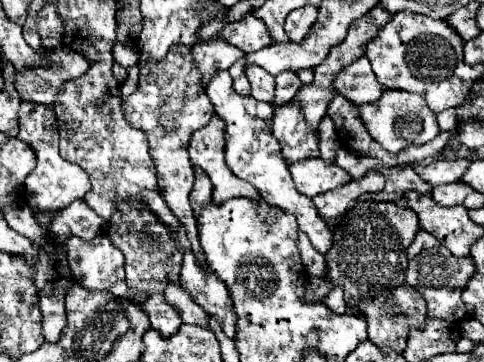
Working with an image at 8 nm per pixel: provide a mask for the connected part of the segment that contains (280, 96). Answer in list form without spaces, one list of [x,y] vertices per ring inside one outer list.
[[[281,72],[275,78],[275,100],[271,102],[271,106],[277,110],[281,104],[291,102],[299,86],[301,86],[301,80],[297,78],[295,72]]]

